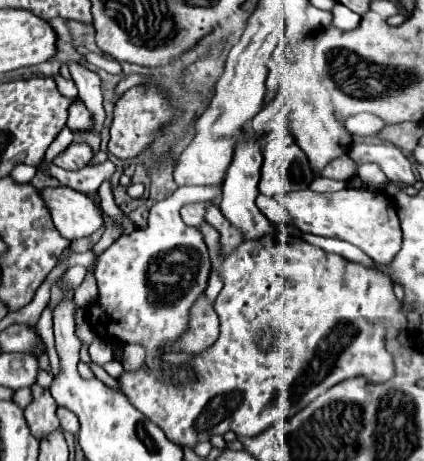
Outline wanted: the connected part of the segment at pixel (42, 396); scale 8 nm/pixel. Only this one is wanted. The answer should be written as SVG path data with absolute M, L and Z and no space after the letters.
M38 384L32 386L32 404L24 410L26 422L32 430L32 434L42 440L44 436L56 432L60 428L60 422L56 418L56 402L50 396L50 392L42 390Z

